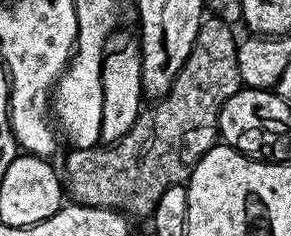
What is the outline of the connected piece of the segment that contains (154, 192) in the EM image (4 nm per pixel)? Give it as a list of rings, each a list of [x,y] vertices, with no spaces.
[[[215,18],[205,19],[190,50],[190,58],[186,58],[182,70],[178,70],[178,78],[174,78],[174,86],[165,94],[163,100],[153,107],[156,108],[153,112],[141,111],[130,134],[126,134],[126,138],[116,144],[69,151],[68,161],[65,162],[64,168],[62,167],[62,172],[66,177],[66,188],[72,200],[78,196],[100,196],[100,208],[112,208],[129,218],[148,218],[158,206],[158,198],[162,198],[162,194],[166,194],[170,186],[184,184],[191,178],[198,161],[211,148],[217,147],[222,106],[242,87],[236,49],[238,36],[232,32],[235,31],[231,24]]]

